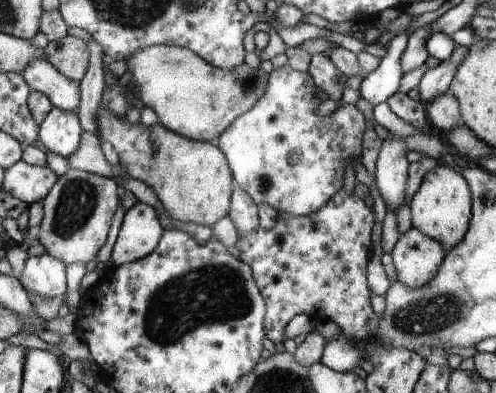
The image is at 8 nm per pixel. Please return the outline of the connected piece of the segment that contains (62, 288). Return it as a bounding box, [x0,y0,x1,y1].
[20,254,67,298]

